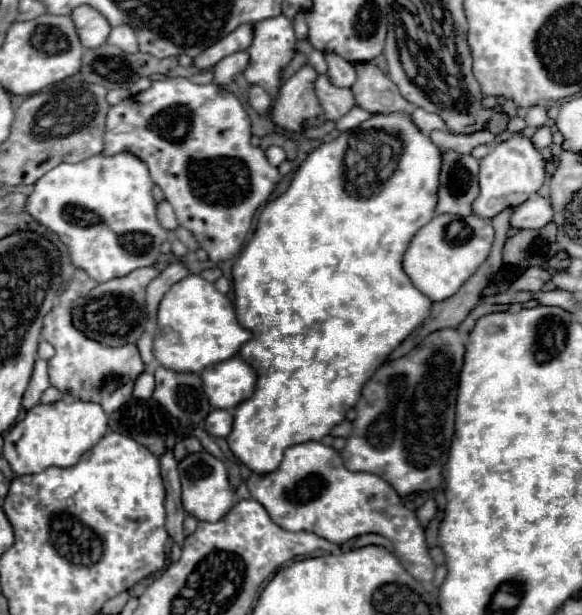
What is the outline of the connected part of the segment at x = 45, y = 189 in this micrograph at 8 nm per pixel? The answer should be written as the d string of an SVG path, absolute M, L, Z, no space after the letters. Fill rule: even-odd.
M115 154L115 156L91 156L77 164L59 164L43 178L35 182L31 196L27 198L27 212L39 222L49 226L63 244L67 244L71 262L87 270L95 282L107 282L129 274L141 266L153 266L161 244L169 238L169 232L157 222L157 204L153 200L153 182L149 178L147 166L133 154Z

